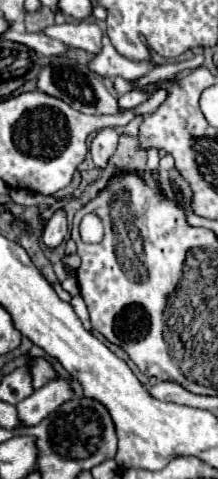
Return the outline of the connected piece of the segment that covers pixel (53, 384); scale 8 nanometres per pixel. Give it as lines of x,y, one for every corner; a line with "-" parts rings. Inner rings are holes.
57,375
49,383
45,383
45,387
35,389
33,395
29,395
27,399
17,403
19,419
25,427
37,425
49,413
53,413
59,405
69,401
73,395
75,395
75,391
73,391
69,379

